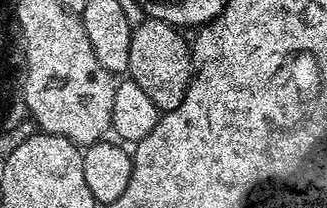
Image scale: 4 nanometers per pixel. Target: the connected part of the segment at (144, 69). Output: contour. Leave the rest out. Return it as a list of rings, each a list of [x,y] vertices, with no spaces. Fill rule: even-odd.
[[[146,18],[131,33],[131,54],[127,57],[129,66],[127,75],[155,101],[158,112],[177,111],[179,105],[183,105],[183,97],[187,97],[187,89],[193,80],[193,48],[188,38],[184,39],[182,32],[174,27],[172,23],[165,23],[162,19]]]

